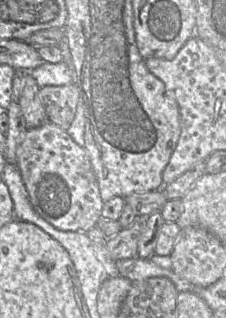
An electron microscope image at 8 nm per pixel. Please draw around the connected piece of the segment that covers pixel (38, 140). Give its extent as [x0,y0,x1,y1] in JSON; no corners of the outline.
[16,122,104,232]

